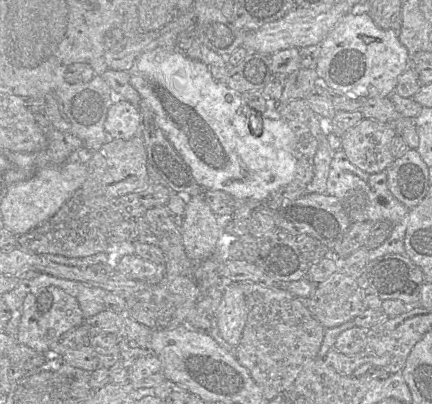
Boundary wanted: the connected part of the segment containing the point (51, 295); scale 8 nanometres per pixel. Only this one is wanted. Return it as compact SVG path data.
M49 286L29 293L23 302L22 316L16 335L18 343L24 344L33 350L49 355L52 343L63 334L84 323L82 310L76 298L61 288Z

